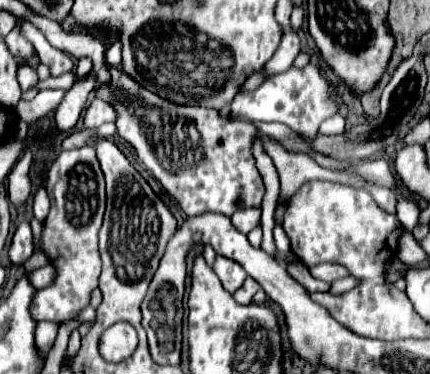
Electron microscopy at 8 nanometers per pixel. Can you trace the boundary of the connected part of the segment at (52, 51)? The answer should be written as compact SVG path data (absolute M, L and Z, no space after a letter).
M20 18L20 24L22 24L22 32L26 34L26 38L34 44L34 48L38 50L40 54L40 60L42 64L50 66L52 70L52 76L60 76L68 70L72 70L72 58L68 52L60 50L60 48L54 48L40 30L36 30L30 22L26 22L24 18Z

